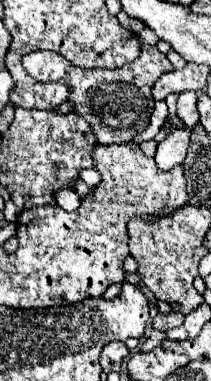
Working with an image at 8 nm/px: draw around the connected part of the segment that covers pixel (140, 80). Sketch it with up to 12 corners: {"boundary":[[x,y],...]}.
{"boundary":[[154,45],[120,69],[80,69],[52,51],[22,59],[36,81],[70,83],[98,143],[128,143],[172,63]]}

